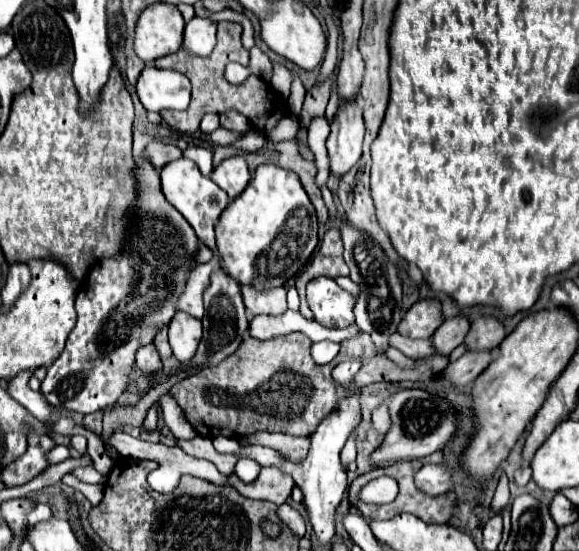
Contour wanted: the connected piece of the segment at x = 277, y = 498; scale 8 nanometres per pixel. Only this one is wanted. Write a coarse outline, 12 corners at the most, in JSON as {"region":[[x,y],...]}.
{"region":[[263,467],[253,483],[231,477],[245,497],[283,505],[295,485],[277,467]]}

